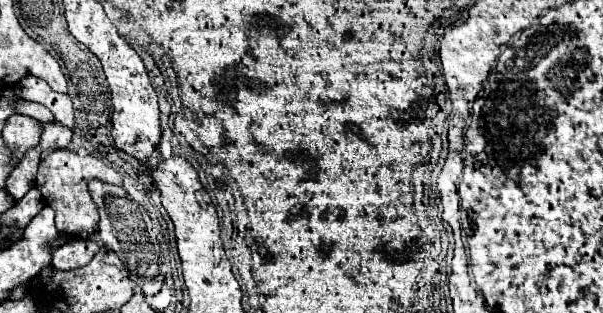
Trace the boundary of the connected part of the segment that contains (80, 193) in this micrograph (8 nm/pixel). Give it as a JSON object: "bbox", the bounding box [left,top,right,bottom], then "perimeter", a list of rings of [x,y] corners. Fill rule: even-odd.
{"bbox":[35,149,123,239],"perimeter":[[[55,149],[39,163],[39,173],[35,179],[35,187],[41,191],[45,203],[57,213],[55,225],[59,231],[65,231],[67,235],[83,235],[89,239],[95,233],[95,227],[99,223],[99,213],[93,197],[89,195],[89,181],[99,179],[109,185],[123,187],[123,177],[113,169],[107,167],[103,161],[91,155],[77,155],[71,149]]]}

